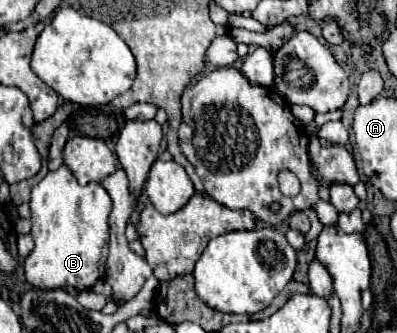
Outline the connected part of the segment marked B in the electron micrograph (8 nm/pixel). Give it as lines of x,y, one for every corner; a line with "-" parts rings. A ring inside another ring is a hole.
66,165
48,173
30,197
34,249
24,261
26,281
38,289
90,289
106,275
112,199
100,183
80,185

